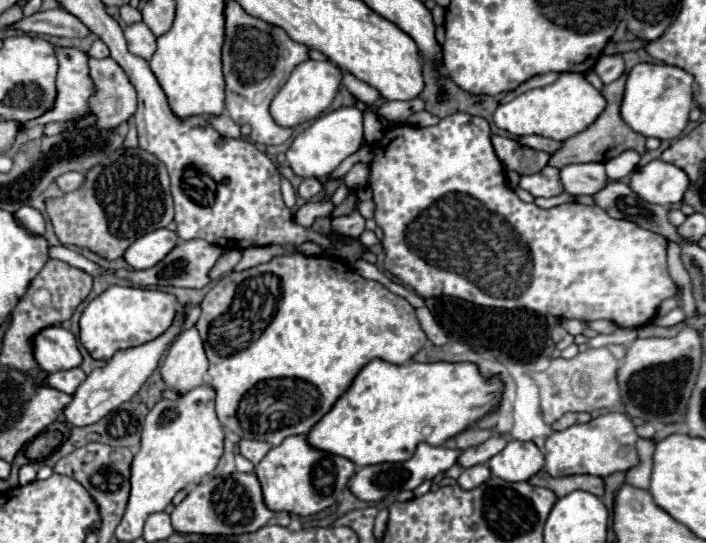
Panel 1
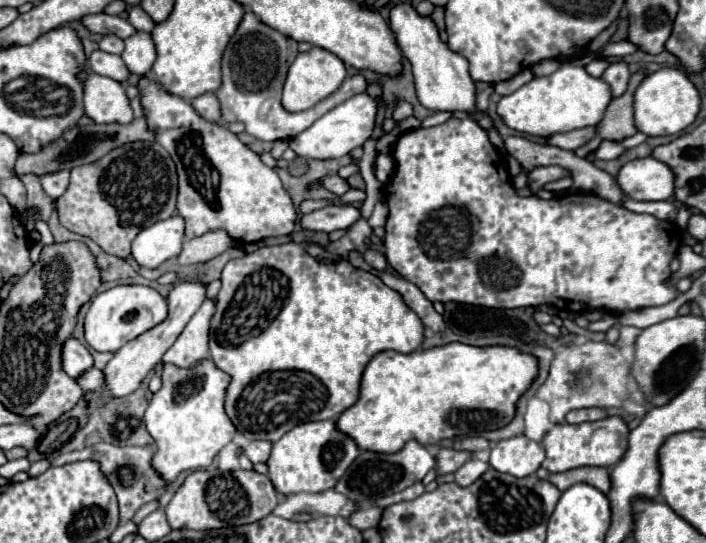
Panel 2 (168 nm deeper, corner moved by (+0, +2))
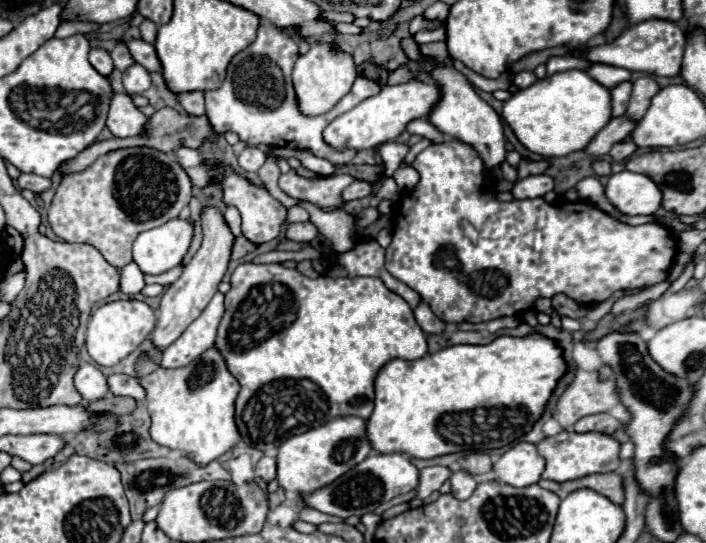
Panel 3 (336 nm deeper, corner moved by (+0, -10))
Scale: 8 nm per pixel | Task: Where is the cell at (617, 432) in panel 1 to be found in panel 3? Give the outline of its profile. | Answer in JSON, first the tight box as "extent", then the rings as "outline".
{"extent":[538,430,620,482],"outline":[[[562,430],[560,434],[552,436],[552,438],[544,438],[538,444],[538,452],[540,456],[546,460],[546,470],[542,474],[542,478],[546,480],[554,480],[554,482],[568,482],[568,480],[576,480],[588,474],[606,474],[606,472],[616,472],[620,468],[620,442],[608,434],[600,434],[600,432],[586,432],[586,434],[578,434],[578,432],[568,432]]]}

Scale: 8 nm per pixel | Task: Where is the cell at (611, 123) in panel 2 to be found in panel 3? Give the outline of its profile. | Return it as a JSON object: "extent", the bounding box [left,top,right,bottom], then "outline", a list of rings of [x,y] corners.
{"extent":[626,76,660,122],"outline":[[[642,76],[634,82],[634,90],[632,90],[632,96],[630,96],[630,102],[628,102],[628,110],[626,110],[626,118],[630,118],[632,122],[638,122],[648,106],[650,106],[650,100],[652,96],[660,90],[660,86],[654,82],[652,76]]]}

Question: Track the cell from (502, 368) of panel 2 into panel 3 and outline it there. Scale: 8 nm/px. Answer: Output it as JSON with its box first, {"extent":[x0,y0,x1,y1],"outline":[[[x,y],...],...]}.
{"extent":[366,336,566,458],"outline":[[[500,336],[490,344],[484,346],[470,346],[470,344],[460,344],[460,346],[448,346],[444,350],[438,350],[436,354],[426,354],[418,360],[390,360],[388,364],[382,366],[382,370],[378,372],[376,380],[374,380],[374,412],[372,416],[366,420],[366,436],[368,442],[372,444],[372,448],[380,454],[392,454],[392,452],[402,452],[408,454],[412,458],[436,458],[442,454],[452,454],[452,452],[486,452],[492,448],[502,448],[508,444],[514,444],[516,440],[520,440],[526,432],[532,430],[532,424],[540,418],[558,378],[566,372],[566,362],[562,360],[562,350],[548,338],[544,336],[526,336],[526,338],[512,338],[512,336]]]}

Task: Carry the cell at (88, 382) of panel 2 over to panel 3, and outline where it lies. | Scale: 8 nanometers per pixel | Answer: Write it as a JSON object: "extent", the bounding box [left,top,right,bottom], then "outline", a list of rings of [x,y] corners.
{"extent":[108,374,144,400],"outline":[[[126,374],[108,376],[108,392],[114,396],[132,396],[134,400],[144,400],[144,388],[140,388],[140,382]]]}

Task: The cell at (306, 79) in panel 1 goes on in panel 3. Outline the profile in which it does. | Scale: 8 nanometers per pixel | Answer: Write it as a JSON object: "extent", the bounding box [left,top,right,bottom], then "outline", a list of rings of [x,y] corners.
{"extent":[292,44,356,116],"outline":[[[312,44],[312,48],[300,56],[294,64],[292,82],[296,90],[298,108],[304,116],[318,116],[328,112],[344,94],[350,92],[354,80],[356,80],[356,66],[350,54],[344,50],[334,50],[330,44]]]}

